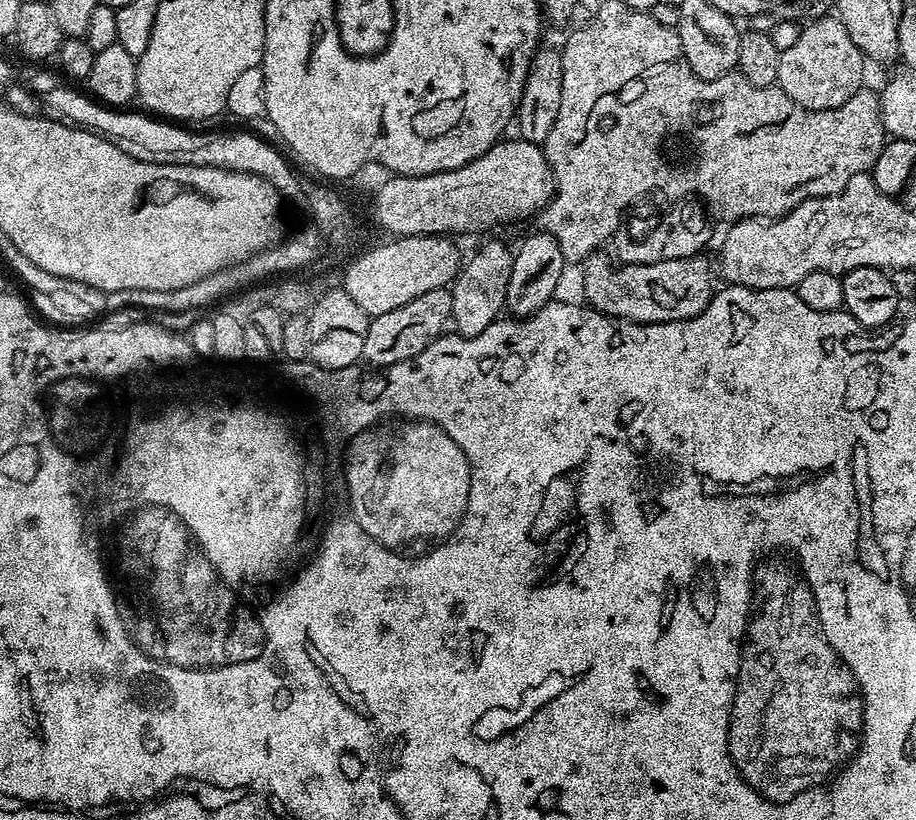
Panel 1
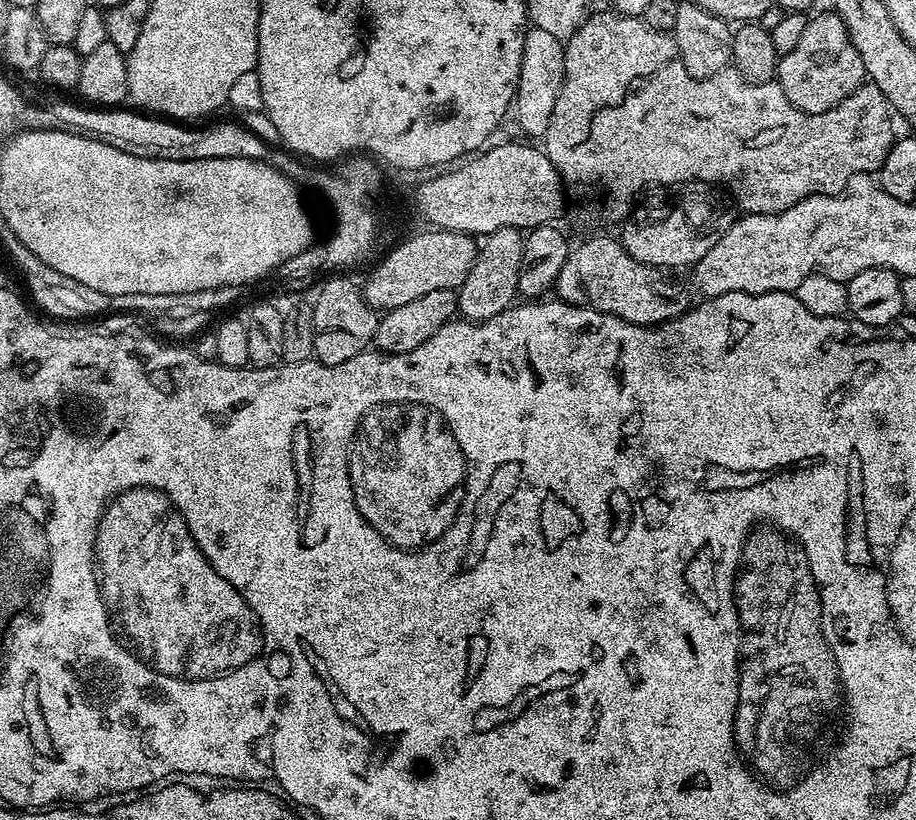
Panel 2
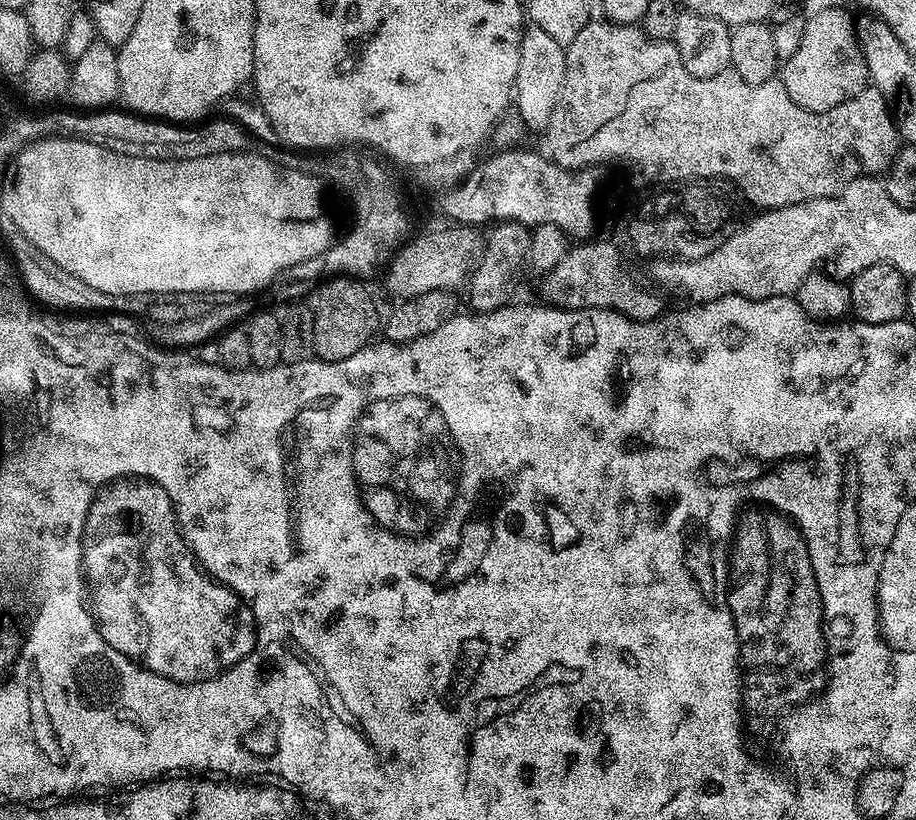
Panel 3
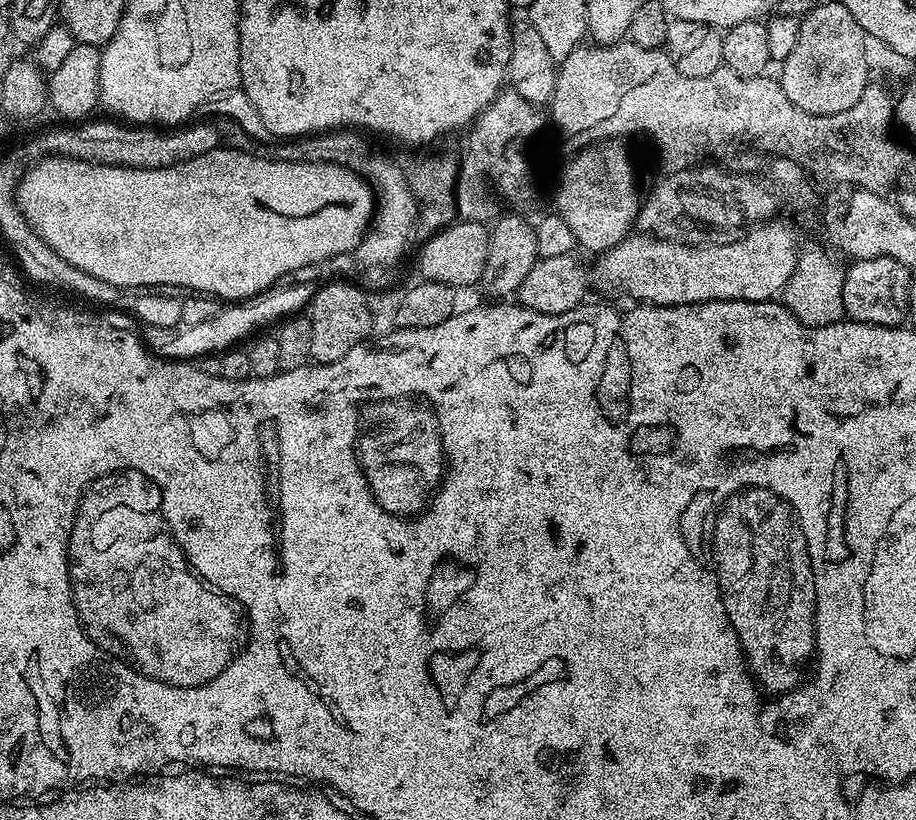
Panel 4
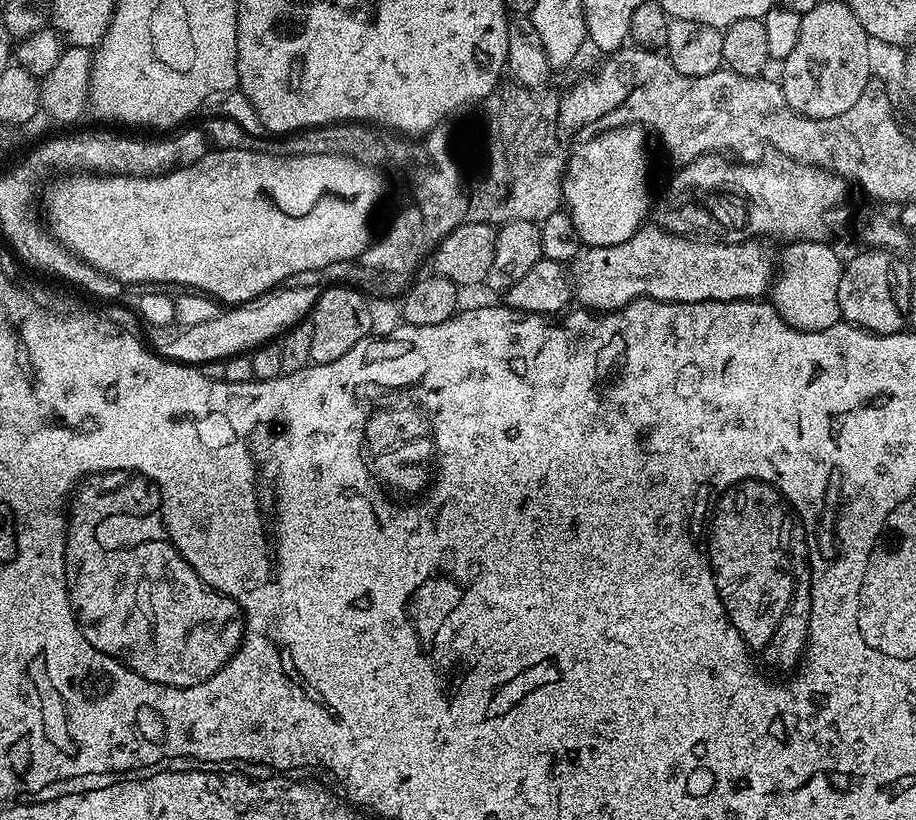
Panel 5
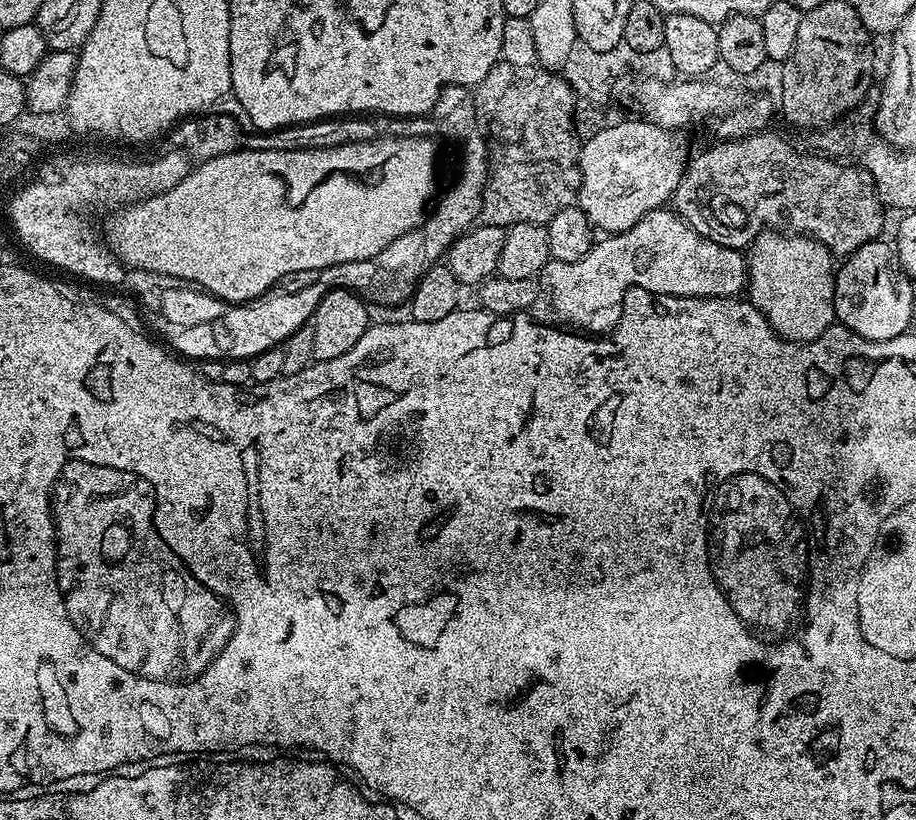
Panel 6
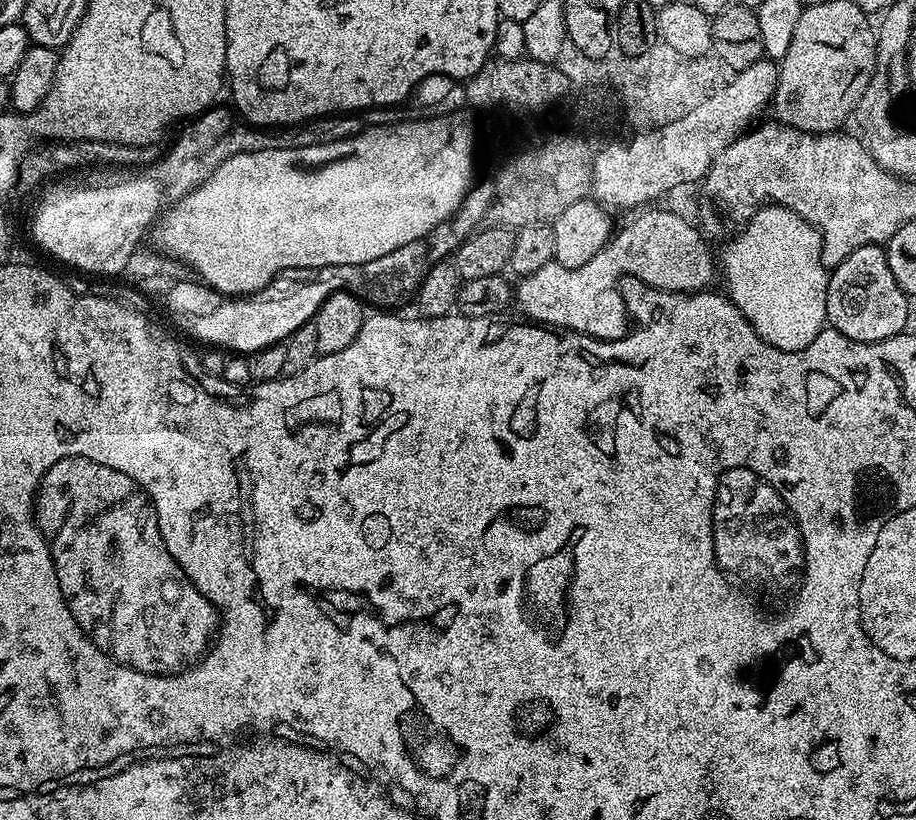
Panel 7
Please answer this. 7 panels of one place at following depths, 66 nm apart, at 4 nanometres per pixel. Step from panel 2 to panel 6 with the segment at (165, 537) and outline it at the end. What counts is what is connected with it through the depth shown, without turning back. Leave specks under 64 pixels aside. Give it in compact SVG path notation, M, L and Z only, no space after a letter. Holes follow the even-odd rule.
M81 460L74 461L68 475L66 498L61 498L52 507L52 519L56 521L56 566L60 578L60 590L64 593L64 605L74 626L83 634L86 642L90 642L90 646L98 650L98 654L106 654L106 658L118 662L122 670L130 670L136 676L145 676L147 680L187 682L196 676L201 676L210 666L210 662L214 662L214 658L222 654L226 642L230 642L232 631L236 628L236 617L233 616L231 607L225 601L213 594L205 584L198 582L198 578L194 578L194 574L180 561L178 554L170 550L170 546L160 544L157 547L156 560L152 560L152 540L154 544L157 526L157 521L154 519L155 507L156 497L152 491L152 484L143 480L138 474L123 472L110 466L87 464ZM151 572L156 572L156 580L149 582L149 592L144 596L143 590L140 589L139 576L148 576Z

